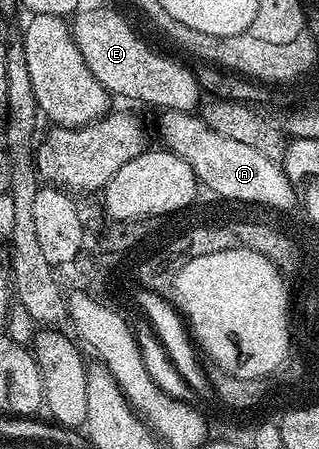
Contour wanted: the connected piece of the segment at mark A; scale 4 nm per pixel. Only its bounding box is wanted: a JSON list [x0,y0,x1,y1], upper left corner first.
[161,109,298,209]

